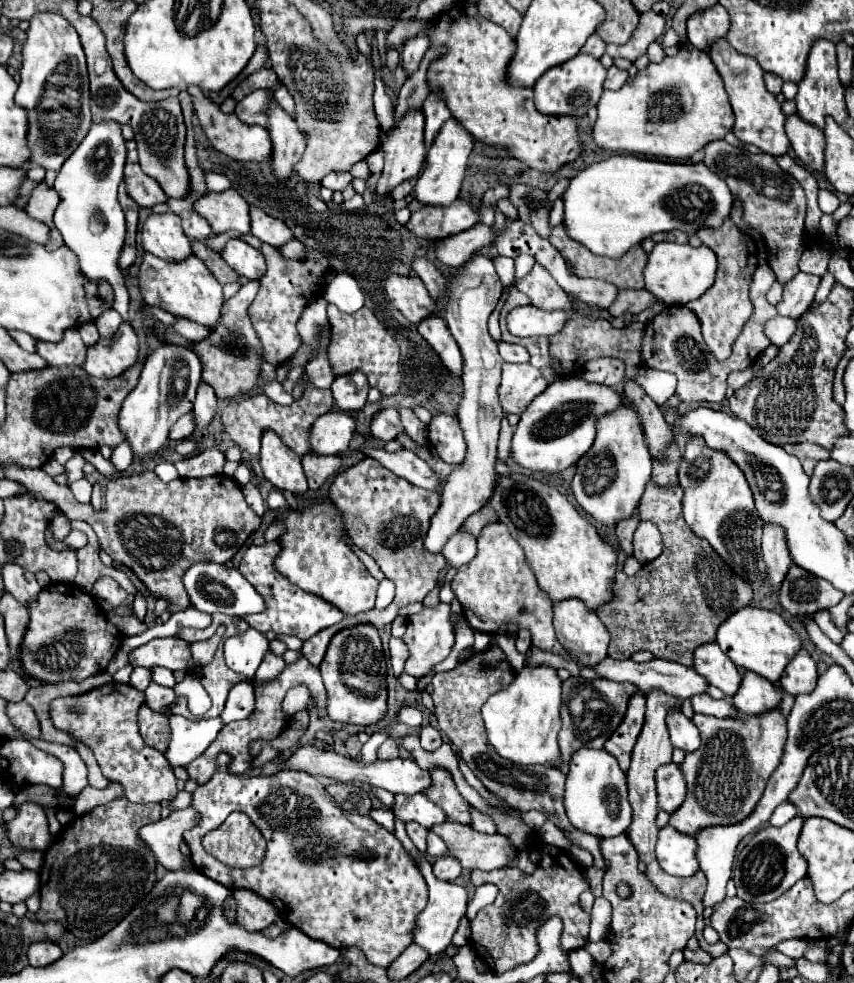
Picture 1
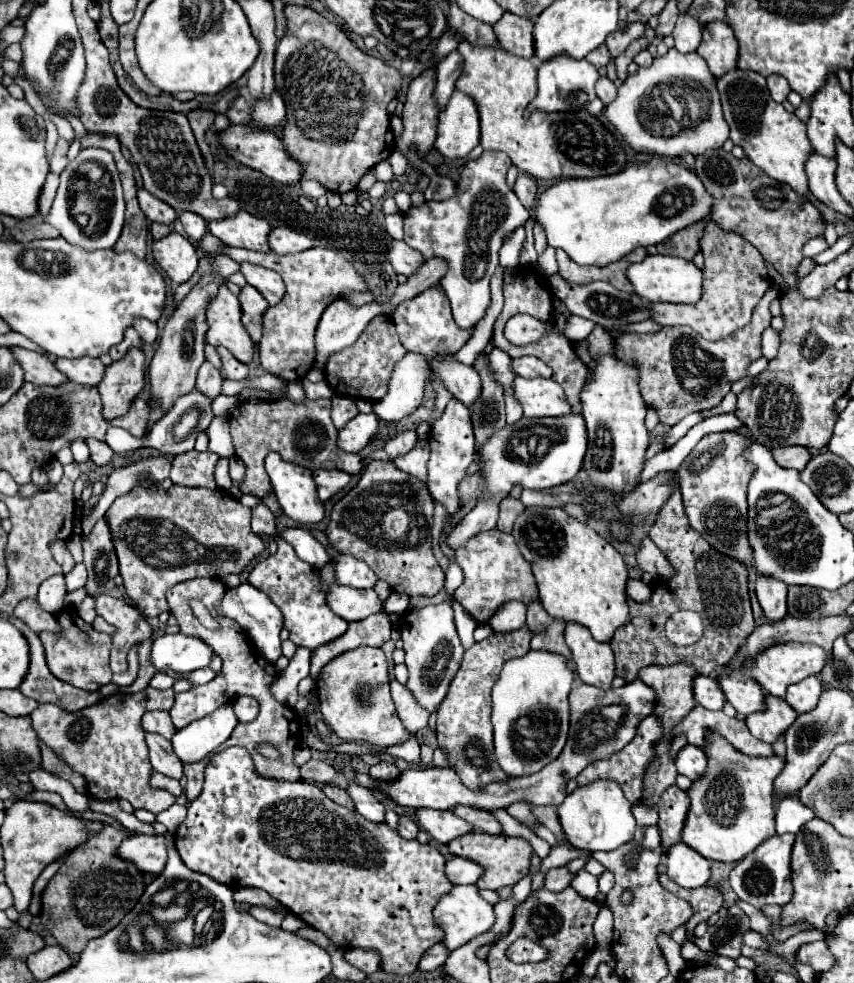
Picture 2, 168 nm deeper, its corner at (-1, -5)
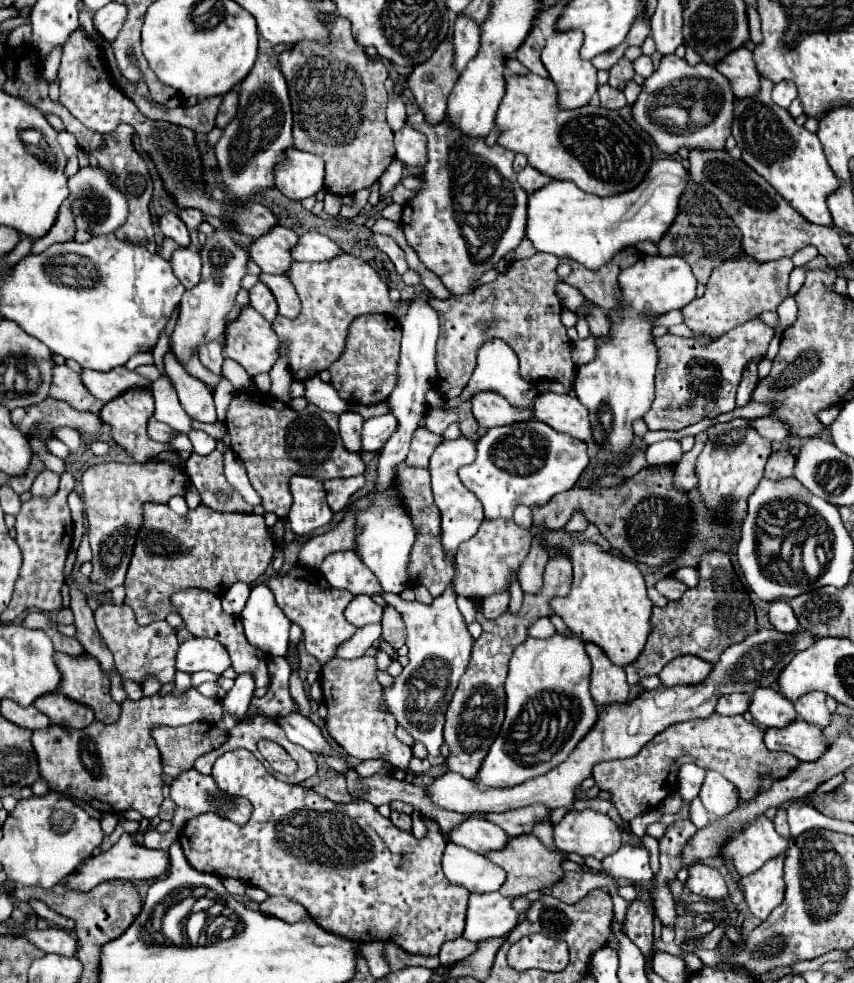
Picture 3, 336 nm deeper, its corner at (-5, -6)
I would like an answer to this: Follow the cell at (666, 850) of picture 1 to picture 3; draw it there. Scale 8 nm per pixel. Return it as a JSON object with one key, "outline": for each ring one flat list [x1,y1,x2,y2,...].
{"outline":[[693,863,691,867,687,867,687,871,689,871,689,877,685,881,685,887,689,891,711,899,727,897,727,885,715,867,709,867,705,863]]}

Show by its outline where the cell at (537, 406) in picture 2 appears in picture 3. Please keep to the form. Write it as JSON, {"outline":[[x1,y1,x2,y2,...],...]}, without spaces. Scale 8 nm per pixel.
{"outline":[[553,391,535,397,533,415,557,431,569,433,581,441,591,441,591,425,587,409,573,395,559,395]]}

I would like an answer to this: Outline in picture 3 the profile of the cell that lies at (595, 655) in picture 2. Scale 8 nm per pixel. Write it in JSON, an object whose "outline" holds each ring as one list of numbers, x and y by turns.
{"outline":[[585,643,585,651,591,659,591,695,597,707,603,707,613,701,625,701,629,697,629,683,625,679,625,671,611,663,603,649,595,643]]}

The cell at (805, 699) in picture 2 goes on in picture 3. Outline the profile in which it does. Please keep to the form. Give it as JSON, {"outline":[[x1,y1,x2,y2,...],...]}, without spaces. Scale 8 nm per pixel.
{"outline":[[823,691,807,693,807,695,799,697,793,705,795,705,799,719,803,719,811,725,817,725,817,727,825,727,829,723,831,713,825,707,825,693]]}

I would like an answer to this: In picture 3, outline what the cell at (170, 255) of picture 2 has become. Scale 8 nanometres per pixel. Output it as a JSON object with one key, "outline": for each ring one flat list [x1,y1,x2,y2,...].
{"outline":[[179,247,173,251,171,267,187,289,195,287,201,279,201,257,197,251,193,251,189,247]]}

